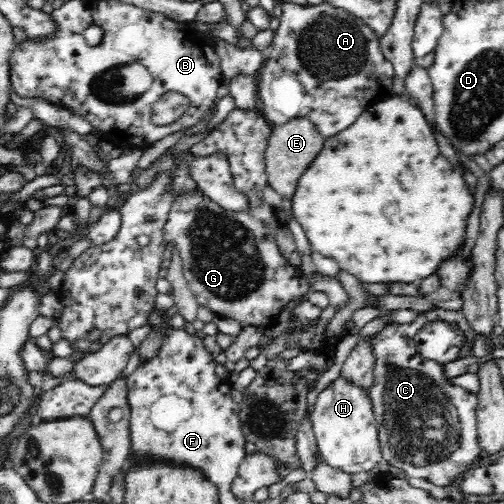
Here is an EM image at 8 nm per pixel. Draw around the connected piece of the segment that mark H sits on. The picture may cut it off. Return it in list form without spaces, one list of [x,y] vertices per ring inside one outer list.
[[[340,376],[317,396],[310,422],[317,440],[318,454],[328,467],[354,474],[378,467],[378,462],[383,459],[369,391],[352,385],[346,377]]]

